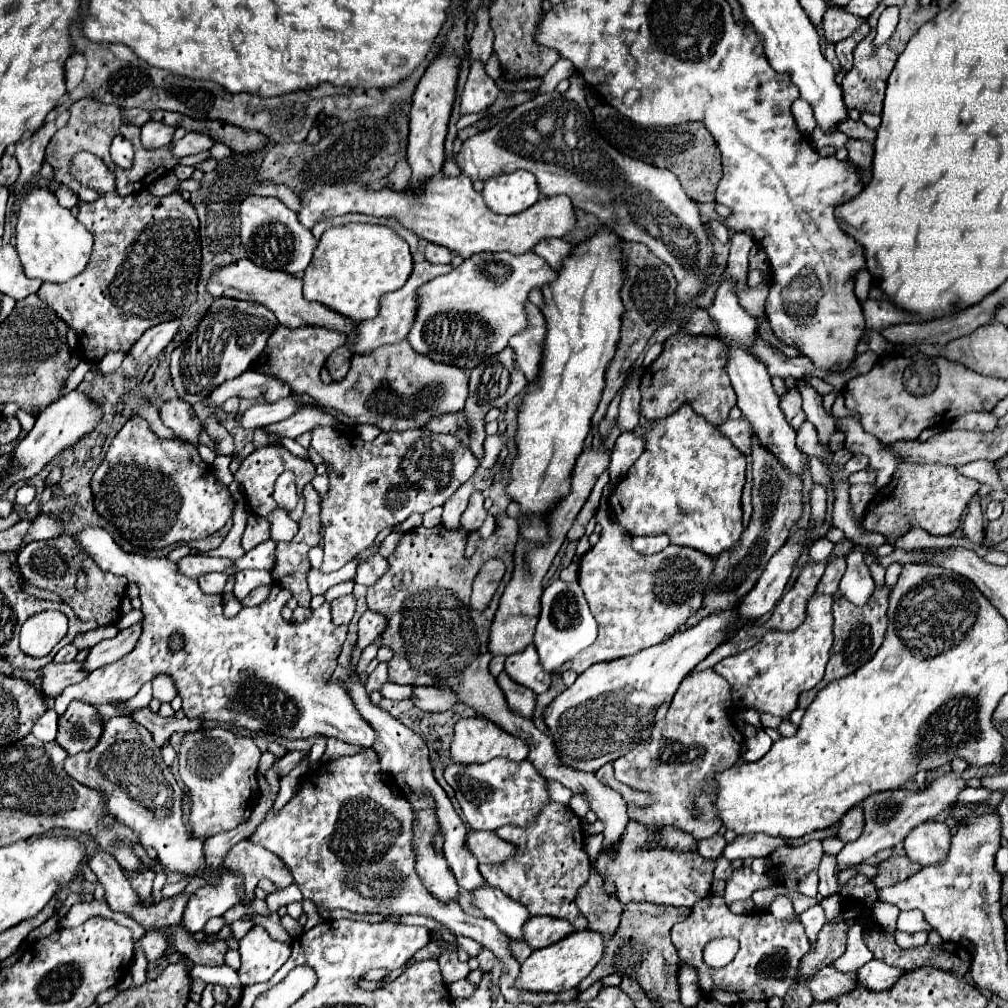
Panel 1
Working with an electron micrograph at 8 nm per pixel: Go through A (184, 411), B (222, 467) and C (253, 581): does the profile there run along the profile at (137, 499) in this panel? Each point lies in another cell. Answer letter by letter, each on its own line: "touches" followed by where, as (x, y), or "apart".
A: touches (188, 441)
B: touches (216, 477)
C: apart

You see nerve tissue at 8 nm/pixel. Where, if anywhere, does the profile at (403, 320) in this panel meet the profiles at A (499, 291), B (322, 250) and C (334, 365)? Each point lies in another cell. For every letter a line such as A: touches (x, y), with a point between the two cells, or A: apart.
A: touches (415, 298)
B: touches (384, 294)
C: touches (348, 348)

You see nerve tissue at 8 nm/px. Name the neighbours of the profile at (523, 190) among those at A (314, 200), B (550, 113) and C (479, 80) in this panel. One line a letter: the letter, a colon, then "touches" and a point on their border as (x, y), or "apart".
A: touches (506, 214)
B: touches (519, 170)
C: apart

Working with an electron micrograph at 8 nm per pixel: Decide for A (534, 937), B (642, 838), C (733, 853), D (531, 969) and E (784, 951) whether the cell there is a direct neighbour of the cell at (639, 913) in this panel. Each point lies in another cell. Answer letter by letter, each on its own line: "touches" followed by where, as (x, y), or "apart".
A: apart
B: touches (658, 903)
C: apart
D: touches (595, 964)
E: touches (671, 939)

